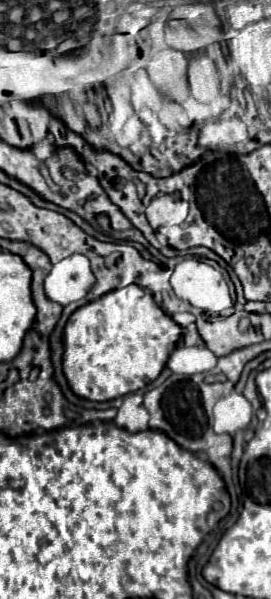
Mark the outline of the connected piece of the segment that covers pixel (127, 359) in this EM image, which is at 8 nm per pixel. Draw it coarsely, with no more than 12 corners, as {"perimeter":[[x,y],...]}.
{"perimeter":[[137,284],[71,314],[65,378],[95,402],[161,374],[183,328]]}

